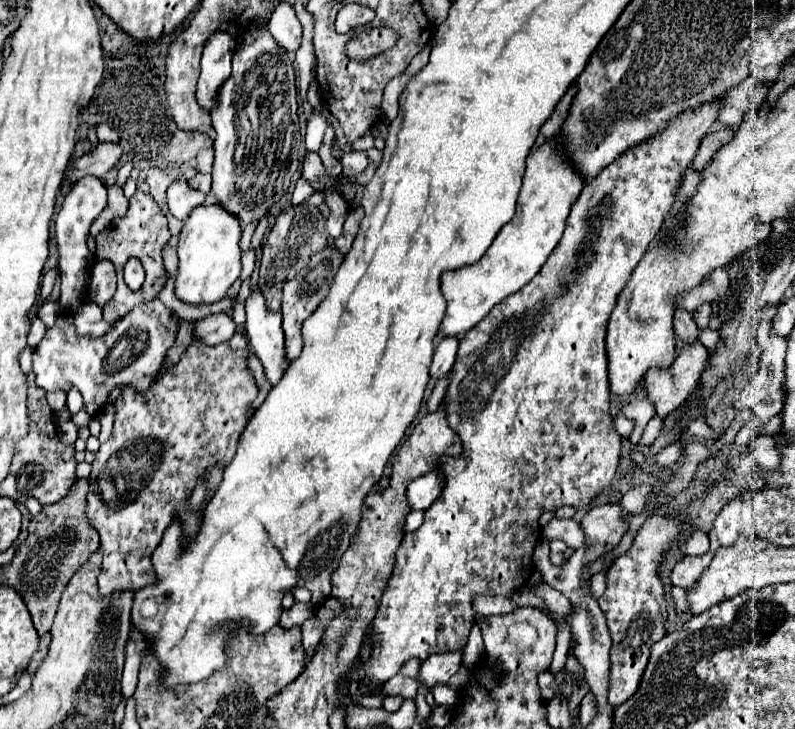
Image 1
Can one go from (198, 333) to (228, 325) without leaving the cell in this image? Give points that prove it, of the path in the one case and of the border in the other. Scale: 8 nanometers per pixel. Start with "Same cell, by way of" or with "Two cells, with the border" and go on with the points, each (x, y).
Same cell, by way of (222, 322)

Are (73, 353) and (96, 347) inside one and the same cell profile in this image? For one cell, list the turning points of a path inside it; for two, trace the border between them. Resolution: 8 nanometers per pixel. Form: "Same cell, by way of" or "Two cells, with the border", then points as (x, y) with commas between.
Same cell, by way of (96, 343)

